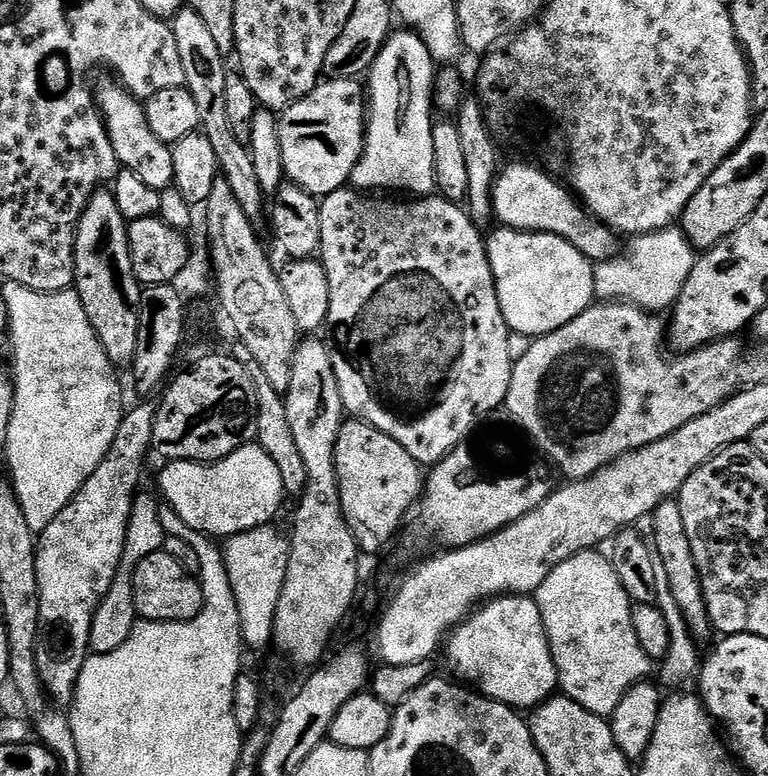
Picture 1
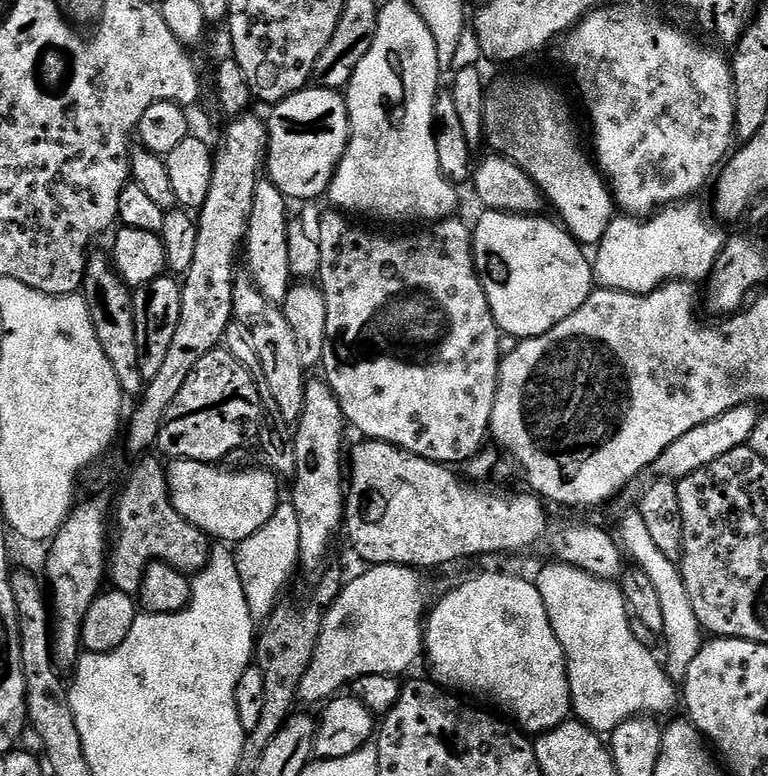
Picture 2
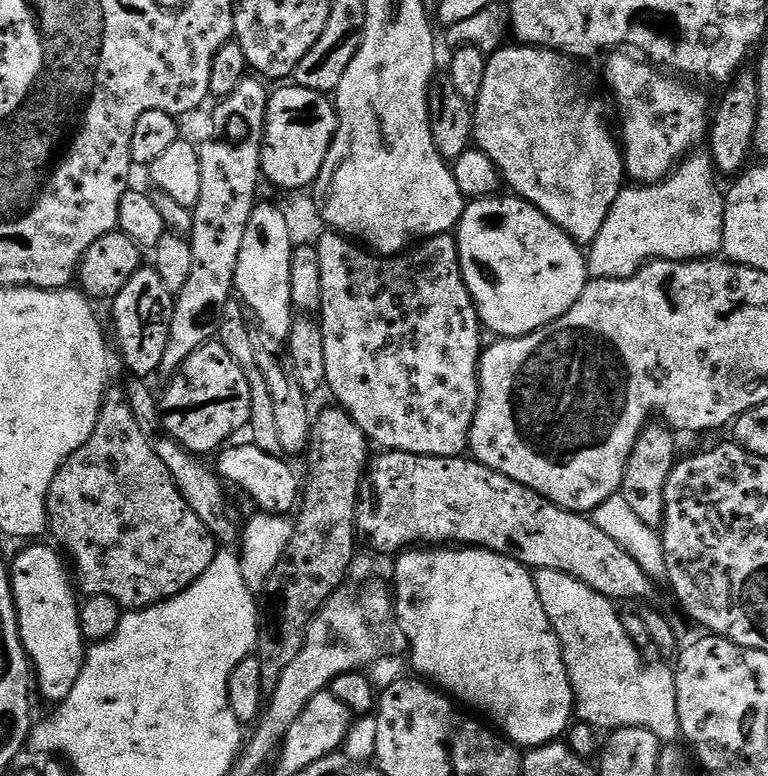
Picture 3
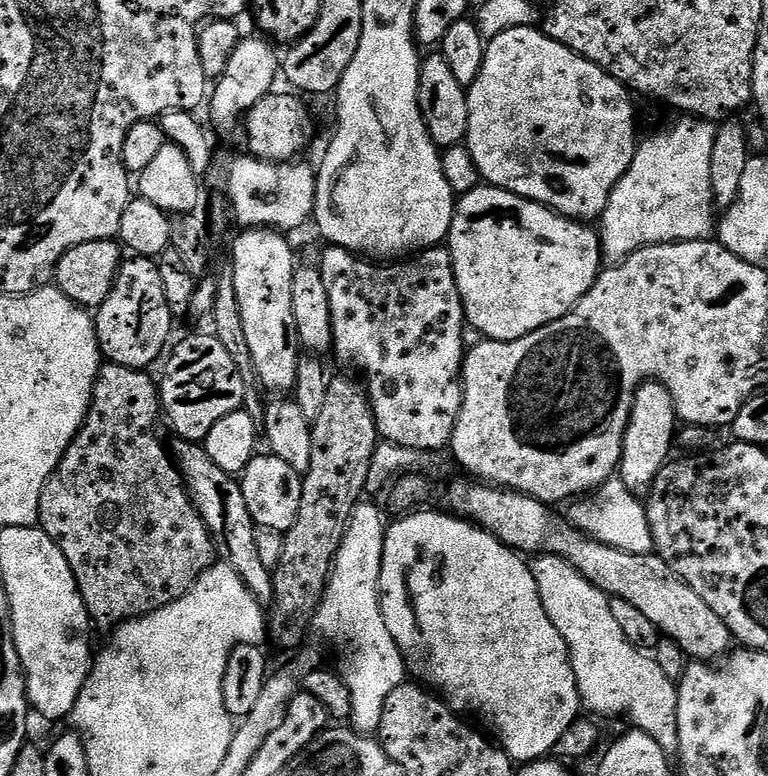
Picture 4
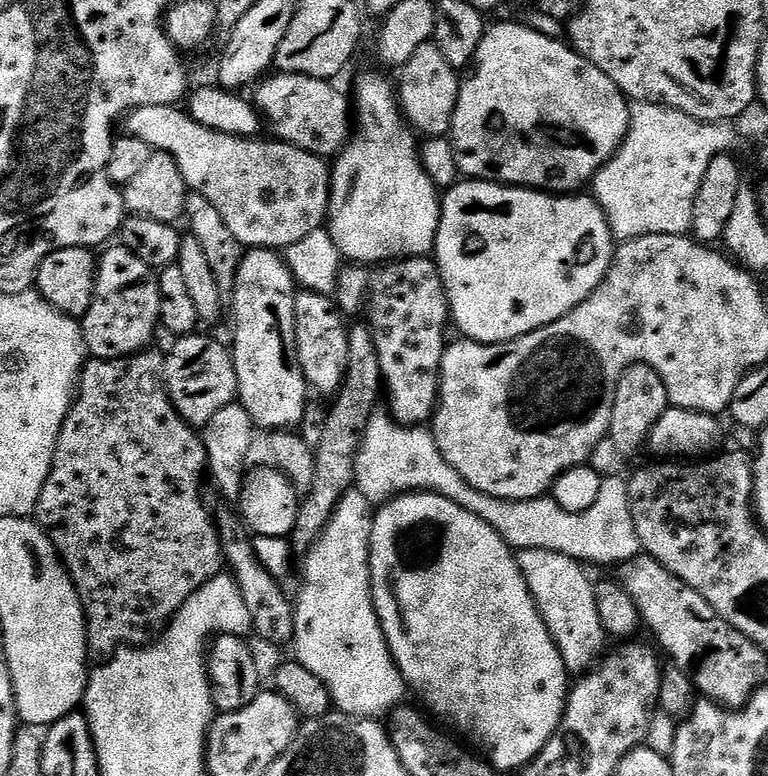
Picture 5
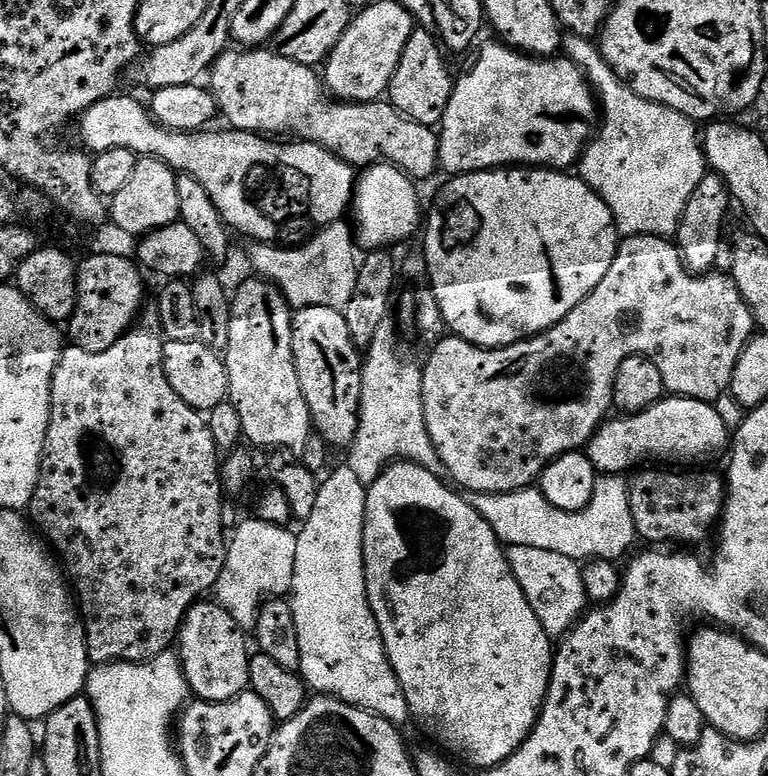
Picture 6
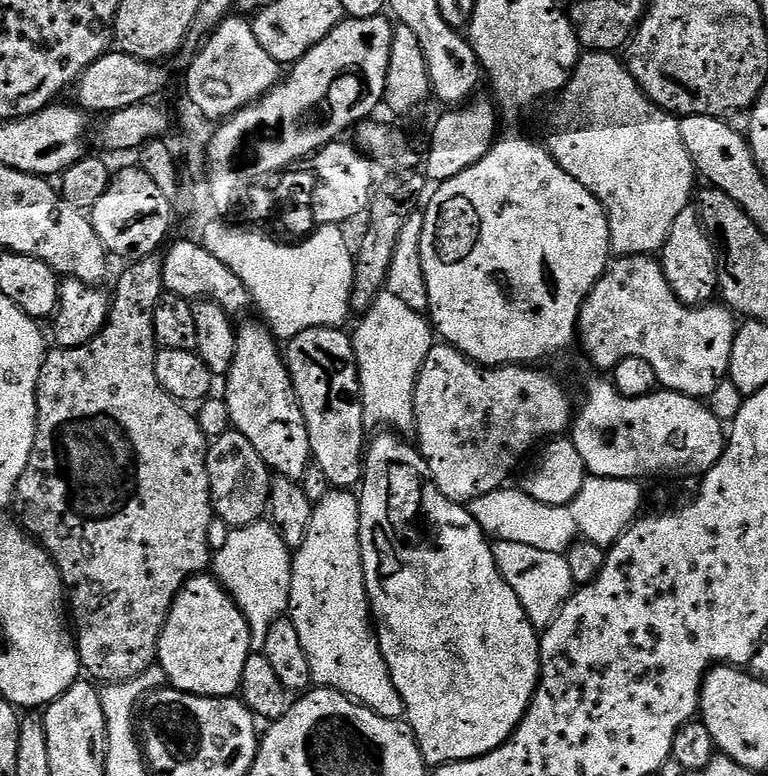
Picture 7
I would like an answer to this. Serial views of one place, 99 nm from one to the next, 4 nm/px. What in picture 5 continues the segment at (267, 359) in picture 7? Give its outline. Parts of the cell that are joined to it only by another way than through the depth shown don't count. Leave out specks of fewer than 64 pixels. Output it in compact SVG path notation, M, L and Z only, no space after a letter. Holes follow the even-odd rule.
M249 248L243 253L241 264L237 268L237 280L234 286L233 296L230 303L230 316L236 319L236 345L231 345L232 361L236 367L236 377L238 378L238 403L245 408L246 413L252 419L257 429L268 428L267 430L292 430L302 422L304 417L304 409L309 407L310 389L304 380L304 375L300 369L298 362L298 350L296 349L296 315L294 314L294 306L296 305L296 293L298 285L292 272L288 269L287 259L279 251L271 248Z

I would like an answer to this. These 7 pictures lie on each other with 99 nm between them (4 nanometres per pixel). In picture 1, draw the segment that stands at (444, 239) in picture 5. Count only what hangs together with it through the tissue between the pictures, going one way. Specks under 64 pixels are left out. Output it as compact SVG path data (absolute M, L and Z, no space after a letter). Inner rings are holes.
M503 226L487 237L488 261L498 290L498 302L515 335L545 336L578 318L597 299L594 264L554 234L516 232Z

